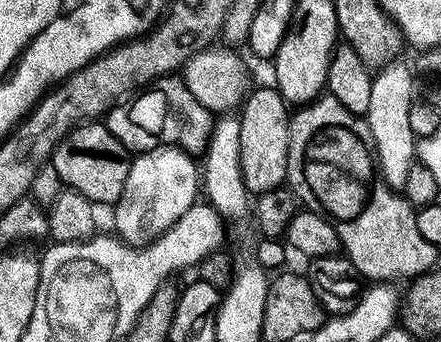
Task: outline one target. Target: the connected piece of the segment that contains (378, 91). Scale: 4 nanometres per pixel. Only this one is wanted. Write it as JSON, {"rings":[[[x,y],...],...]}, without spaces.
{"rings":[[[402,63],[388,65],[374,76],[371,83],[371,107],[363,115],[371,127],[375,139],[375,151],[381,163],[381,174],[391,188],[404,190],[407,175],[415,164],[418,138],[414,137],[410,126],[410,114],[415,102],[413,95],[413,73]]]}

